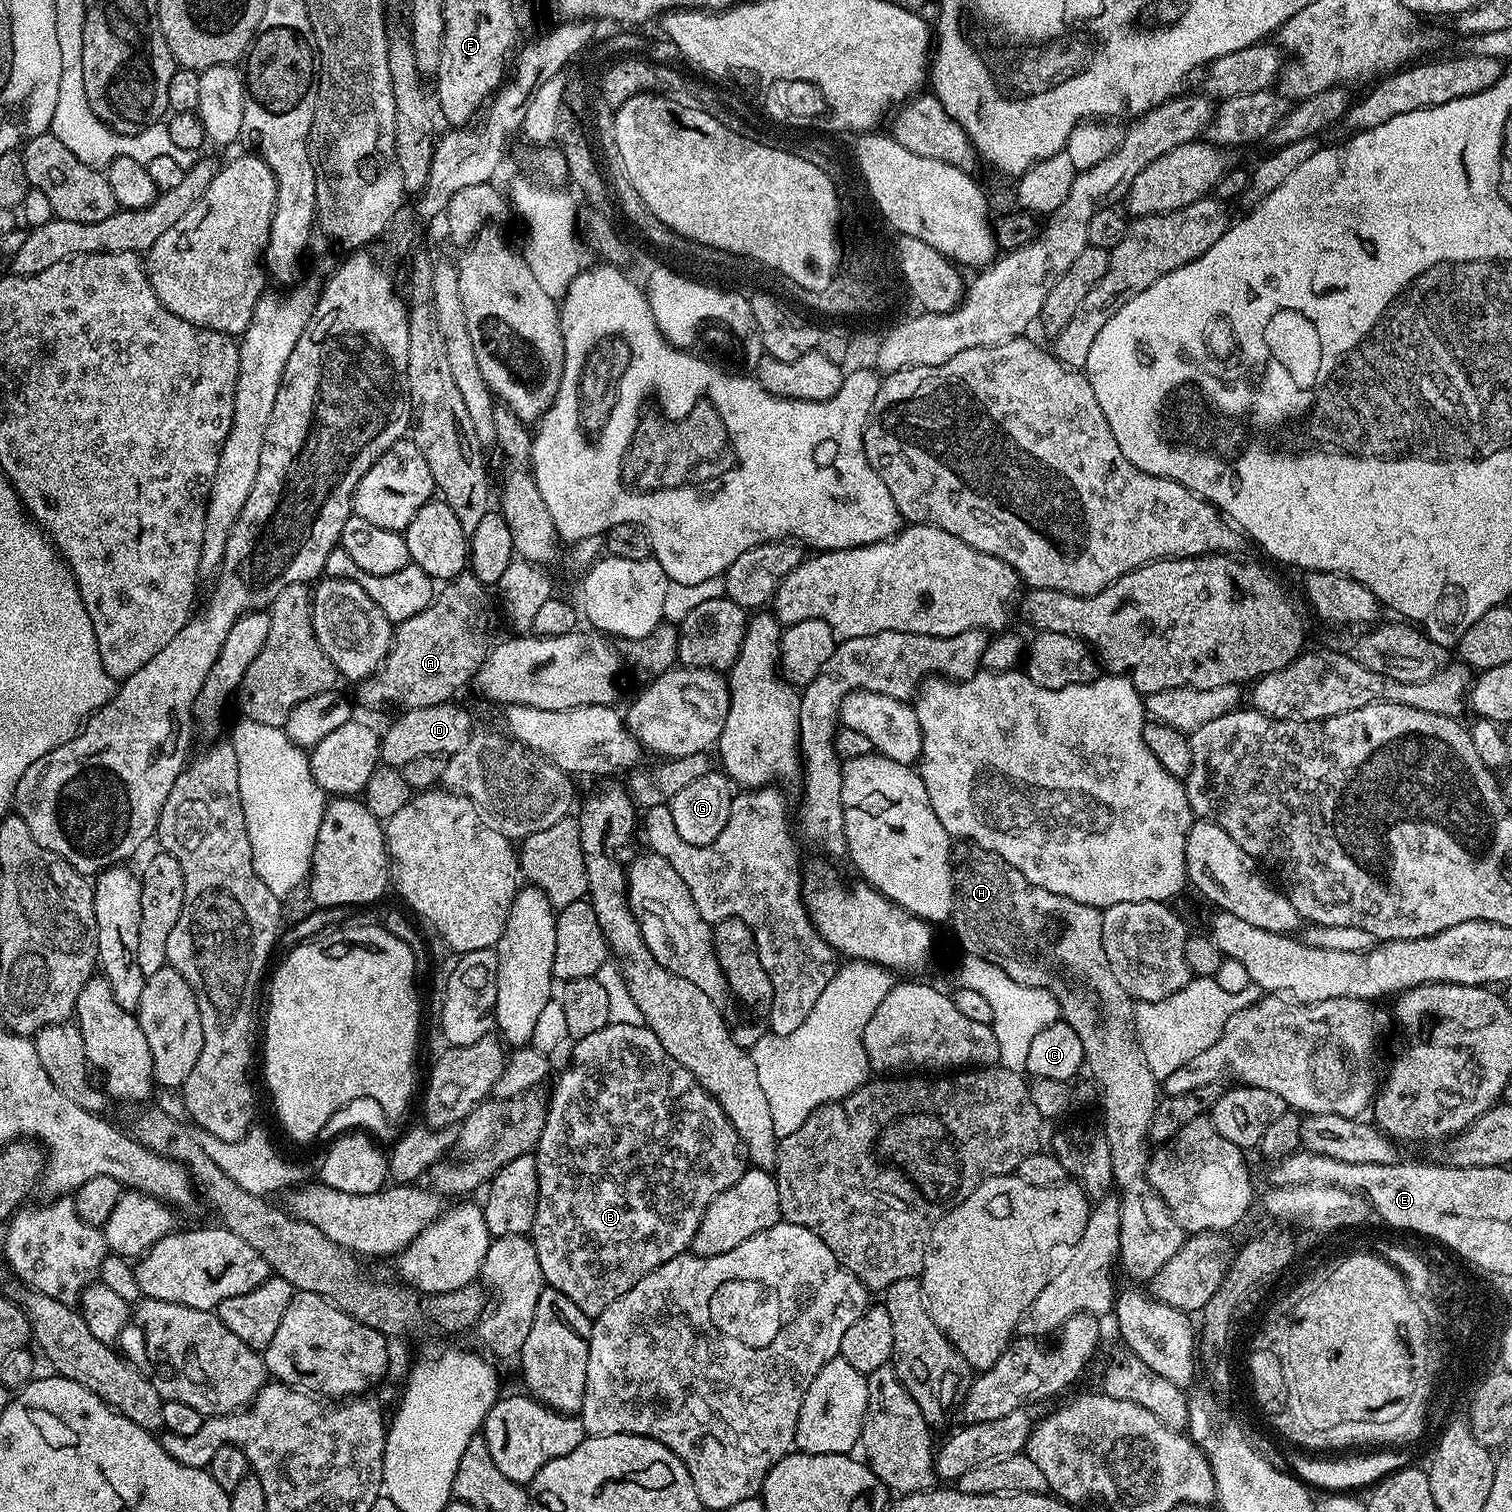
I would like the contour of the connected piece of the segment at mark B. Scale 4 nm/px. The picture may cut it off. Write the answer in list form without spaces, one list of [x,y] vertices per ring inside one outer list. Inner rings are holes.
[[[609,1022],[604,1028],[595,1030],[594,1034],[575,1041],[571,1046],[572,1061],[560,1076],[560,1085],[552,1096],[552,1105],[546,1108],[542,1134],[534,1149],[538,1166],[538,1210],[532,1223],[530,1239],[536,1247],[545,1285],[560,1291],[570,1298],[570,1302],[574,1302],[574,1306],[578,1306],[578,1310],[595,1318],[602,1314],[602,1310],[606,1310],[606,1306],[610,1306],[610,1302],[622,1298],[622,1294],[626,1294],[626,1290],[633,1288],[643,1276],[691,1249],[694,1234],[710,1202],[714,1202],[722,1190],[734,1186],[734,1182],[740,1180],[746,1171],[746,1157],[738,1134],[730,1118],[726,1118],[722,1106],[718,1106],[714,1097],[699,1084],[694,1074],[690,1074],[690,1070],[686,1070],[686,1066],[682,1066],[682,1062],[677,1062],[662,1047],[662,1042],[658,1042],[658,1034],[654,1034],[647,1024],[622,1025]]]

